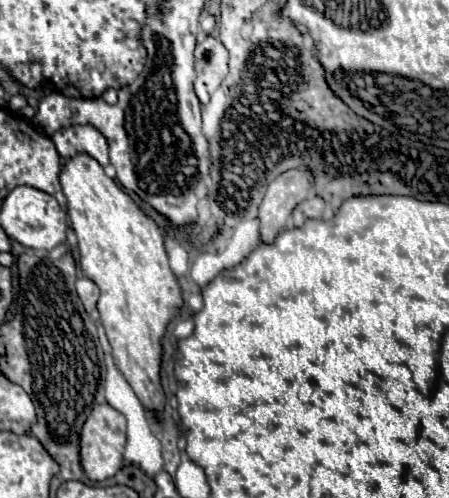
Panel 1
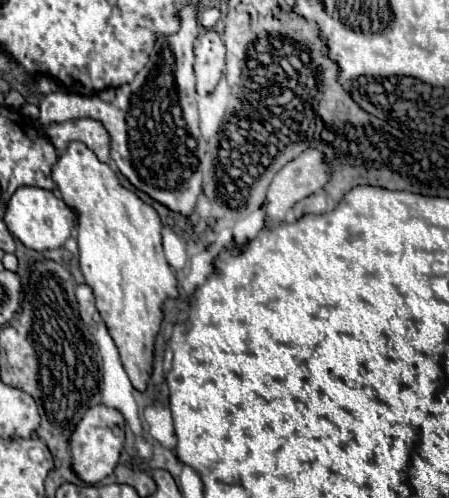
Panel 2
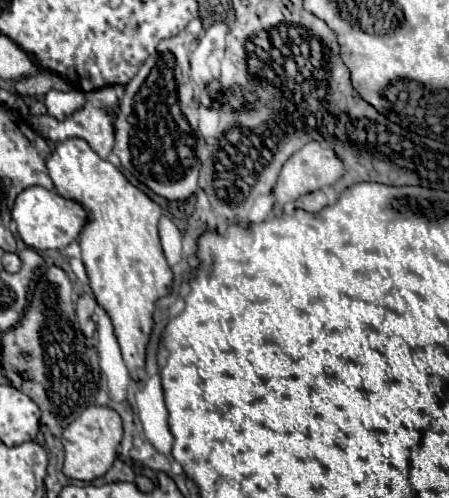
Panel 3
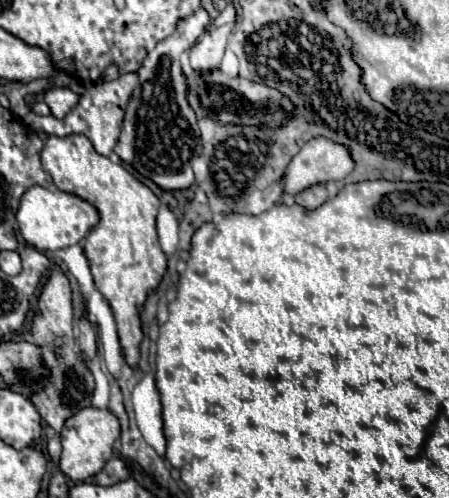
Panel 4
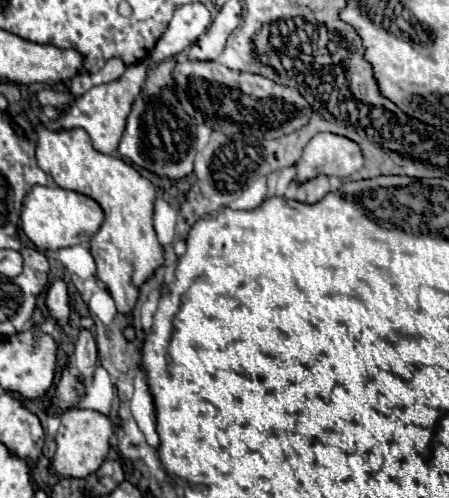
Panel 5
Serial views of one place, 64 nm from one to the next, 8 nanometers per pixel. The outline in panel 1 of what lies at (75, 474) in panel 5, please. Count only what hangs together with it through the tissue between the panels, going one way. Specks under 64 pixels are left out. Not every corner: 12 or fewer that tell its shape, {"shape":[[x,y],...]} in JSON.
{"shape":[[96,406],[82,428],[90,480],[112,478],[124,460],[126,420]]}

